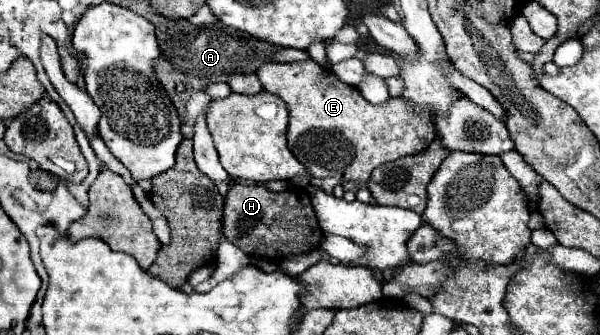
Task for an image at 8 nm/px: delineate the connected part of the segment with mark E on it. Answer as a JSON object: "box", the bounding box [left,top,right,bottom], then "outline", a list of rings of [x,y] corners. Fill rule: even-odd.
{"box":[258,59,436,187],"outline":[[[306,59],[300,63],[264,63],[258,69],[258,79],[268,93],[282,97],[282,101],[286,103],[290,113],[288,147],[316,179],[336,177],[340,183],[354,181],[358,183],[358,187],[364,187],[370,179],[372,169],[406,155],[416,155],[436,139],[430,113],[416,113],[414,107],[410,107],[412,103],[404,97],[390,97],[382,105],[372,105],[358,93],[356,87],[342,83],[330,69],[320,67],[314,59]]]}

